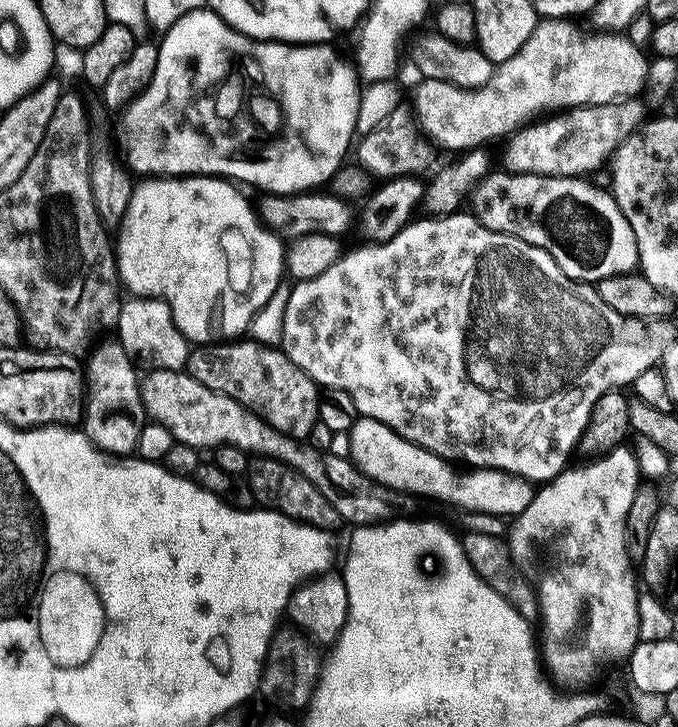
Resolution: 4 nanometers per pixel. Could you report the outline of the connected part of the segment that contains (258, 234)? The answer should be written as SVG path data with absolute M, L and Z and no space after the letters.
M157 176L144 178L133 187L130 194L130 206L126 206L126 214L121 218L118 225L118 233L114 236L114 251L116 253L116 270L120 274L121 285L128 288L133 297L149 296L155 300L164 300L174 314L174 322L178 330L182 330L185 338L196 346L207 346L217 342L232 342L243 337L251 329L252 320L256 311L274 294L274 290L282 282L286 269L284 266L285 241L281 240L276 233L271 232L260 223L255 207L239 192L241 189L235 183L219 176Z

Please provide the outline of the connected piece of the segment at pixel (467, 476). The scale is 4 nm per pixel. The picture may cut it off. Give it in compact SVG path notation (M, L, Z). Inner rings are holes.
M360 416L354 422L354 426L348 434L347 455L355 464L362 475L366 475L375 484L381 484L394 491L408 492L419 498L430 496L434 500L441 500L444 504L453 504L453 509L464 509L470 512L485 512L505 518L515 518L530 506L530 502L536 496L536 488L533 481L527 480L525 476L517 476L515 472L503 472L501 468L473 468L469 467L468 472L459 472L457 465L451 460L444 460L438 454L402 438L390 426L378 422L369 416Z

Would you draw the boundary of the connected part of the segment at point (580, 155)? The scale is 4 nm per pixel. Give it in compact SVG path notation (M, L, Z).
M634 98L617 100L614 104L587 104L585 108L570 108L557 111L547 118L541 118L507 137L504 148L503 171L538 174L539 176L579 176L587 177L588 172L599 173L600 167L607 165L616 148L631 132L636 131L646 119L646 113Z

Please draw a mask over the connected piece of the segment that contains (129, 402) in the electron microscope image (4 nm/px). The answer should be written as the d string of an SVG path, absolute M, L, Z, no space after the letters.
M118 342L99 343L86 360L86 403L82 431L95 448L110 456L133 455L138 446L138 434L142 434L146 423L146 413L140 402L138 372L136 376L135 370L134 361Z

